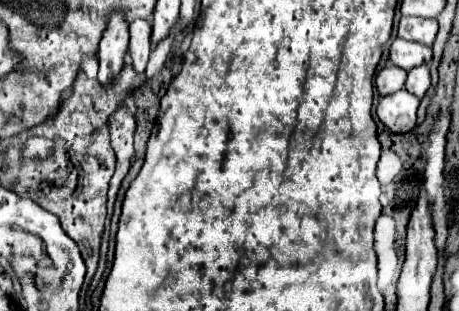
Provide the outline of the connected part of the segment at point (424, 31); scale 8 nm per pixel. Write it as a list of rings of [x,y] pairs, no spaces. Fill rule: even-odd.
[[[404,16],[400,20],[400,26],[398,26],[398,38],[420,42],[420,44],[426,44],[426,46],[434,44],[436,32],[438,32],[438,22],[428,20],[428,18]]]

